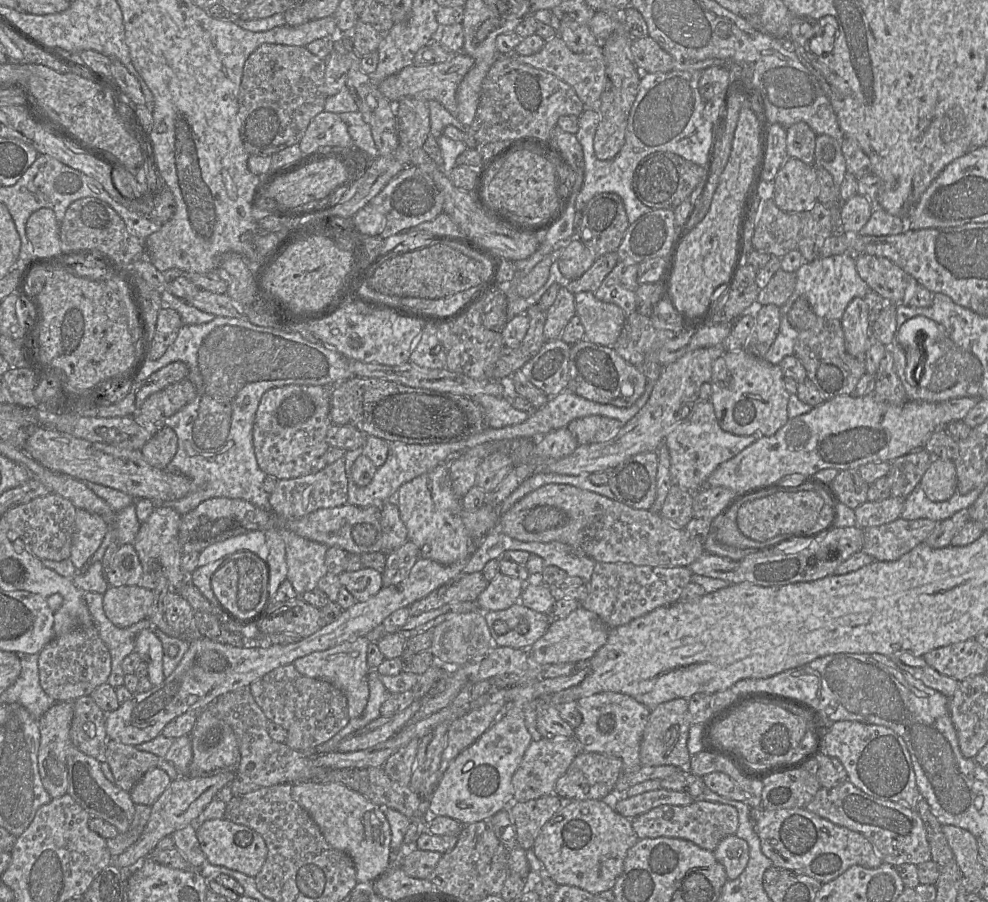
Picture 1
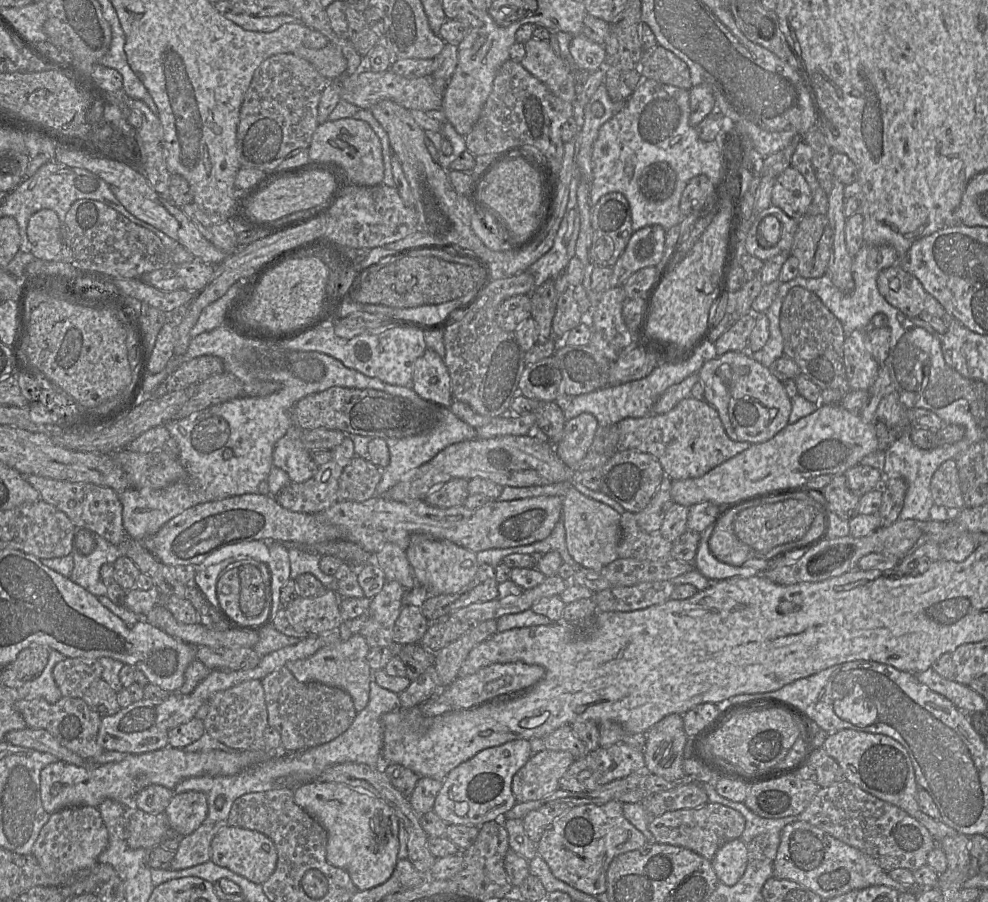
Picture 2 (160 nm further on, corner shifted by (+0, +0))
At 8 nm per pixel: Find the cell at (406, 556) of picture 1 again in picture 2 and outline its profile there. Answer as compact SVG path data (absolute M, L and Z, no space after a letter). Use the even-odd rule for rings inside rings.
M386 581L382 590L371 599L370 606L364 614L364 625L359 634L364 637L370 648L388 647L394 644L393 628L405 605L405 589L397 581Z

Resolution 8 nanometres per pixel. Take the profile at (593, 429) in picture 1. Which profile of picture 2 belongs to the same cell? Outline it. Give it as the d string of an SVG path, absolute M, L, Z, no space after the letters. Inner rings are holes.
M693 397L681 400L672 410L664 414L625 418L618 423L618 429L617 450L637 450L652 455L661 464L665 475L673 481L701 477L751 446L749 442L729 438L717 410L706 400L697 400Z

